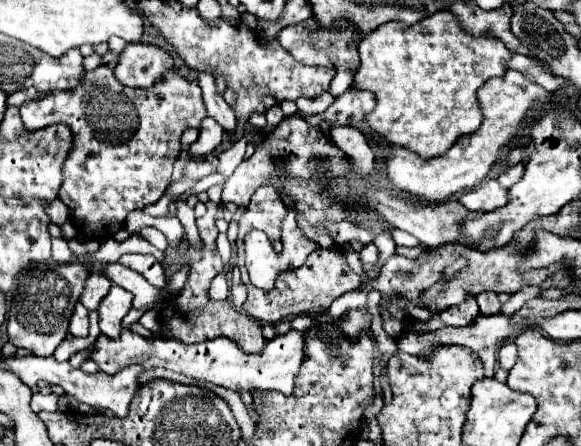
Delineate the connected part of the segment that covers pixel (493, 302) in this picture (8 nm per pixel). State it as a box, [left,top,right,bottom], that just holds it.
[477,291,501,315]

